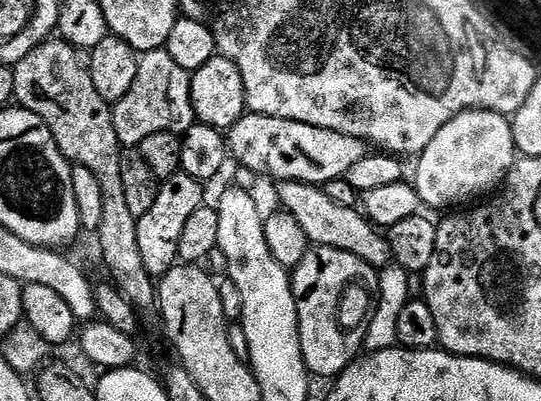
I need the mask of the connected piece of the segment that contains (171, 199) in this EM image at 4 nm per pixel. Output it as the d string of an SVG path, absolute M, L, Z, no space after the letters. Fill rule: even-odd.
M179 171L164 179L157 189L155 202L148 212L137 221L137 242L143 264L150 275L159 278L178 261L178 244L187 218L204 205L204 185L185 171Z

